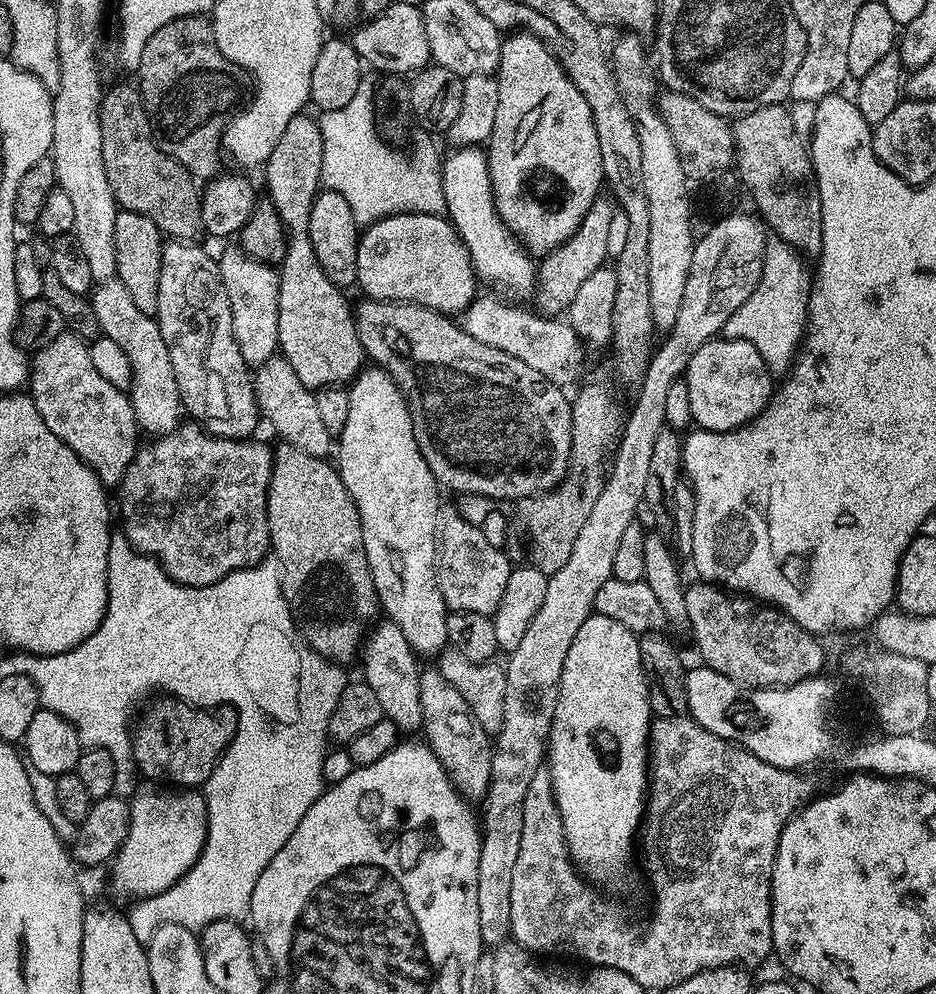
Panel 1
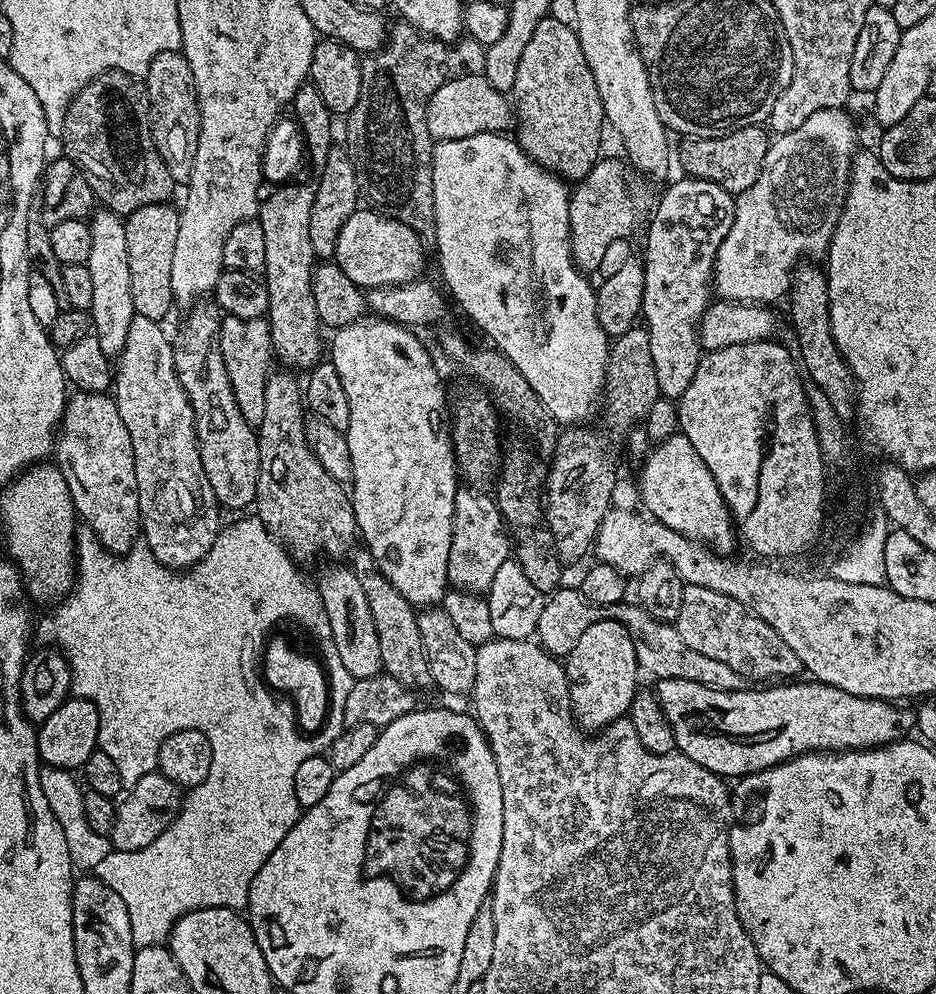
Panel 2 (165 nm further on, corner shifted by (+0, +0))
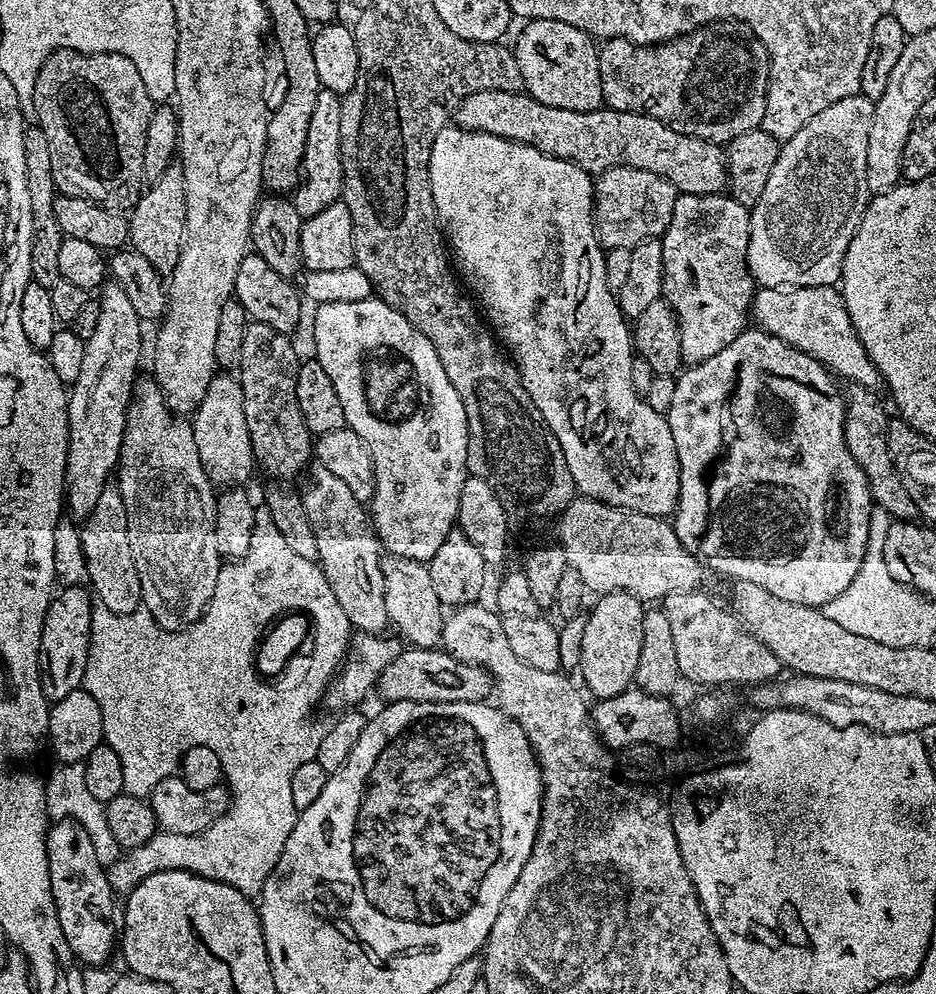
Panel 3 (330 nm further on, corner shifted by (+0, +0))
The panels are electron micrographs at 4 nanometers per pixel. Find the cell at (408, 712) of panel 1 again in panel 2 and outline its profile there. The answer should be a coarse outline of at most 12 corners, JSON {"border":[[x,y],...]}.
{"border":[[347,563],[318,587],[338,658],[353,680],[381,675],[378,630]]}

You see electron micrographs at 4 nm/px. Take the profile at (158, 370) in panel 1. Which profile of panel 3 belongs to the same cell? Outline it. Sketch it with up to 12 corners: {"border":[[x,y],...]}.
{"border":[[136,381],[119,476],[143,607],[168,632],[222,574],[191,423]]}

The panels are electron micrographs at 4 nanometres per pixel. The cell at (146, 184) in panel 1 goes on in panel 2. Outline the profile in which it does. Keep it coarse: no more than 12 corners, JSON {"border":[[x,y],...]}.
{"border":[[124,72],[73,96],[63,155],[126,218],[178,188]]}

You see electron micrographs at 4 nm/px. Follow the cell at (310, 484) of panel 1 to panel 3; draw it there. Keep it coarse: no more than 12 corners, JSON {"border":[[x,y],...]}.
{"border":[[249,323],[238,379],[256,464],[292,482],[314,456],[302,360]]}

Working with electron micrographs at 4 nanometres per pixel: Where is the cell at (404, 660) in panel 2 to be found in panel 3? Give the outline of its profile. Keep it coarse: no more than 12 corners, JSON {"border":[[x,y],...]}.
{"border":[[319,462],[302,495],[356,632],[389,627],[369,509]]}

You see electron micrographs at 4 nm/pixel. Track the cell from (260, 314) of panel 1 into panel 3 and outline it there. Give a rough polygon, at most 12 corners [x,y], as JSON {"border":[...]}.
{"border":[[213,376],[190,423],[213,485],[252,476],[239,379]]}

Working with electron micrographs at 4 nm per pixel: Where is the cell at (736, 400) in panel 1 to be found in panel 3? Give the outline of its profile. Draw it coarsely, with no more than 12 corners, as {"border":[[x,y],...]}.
{"border":[[746,330],[676,376],[674,527],[823,609],[874,507],[837,377]]}

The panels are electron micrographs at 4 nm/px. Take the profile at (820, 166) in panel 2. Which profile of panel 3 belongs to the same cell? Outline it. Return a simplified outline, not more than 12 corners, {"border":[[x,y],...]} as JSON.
{"border":[[874,103],[783,141],[750,208],[761,288],[836,286],[868,207]]}

